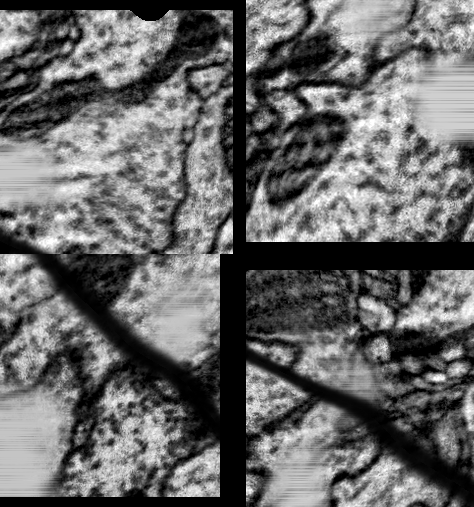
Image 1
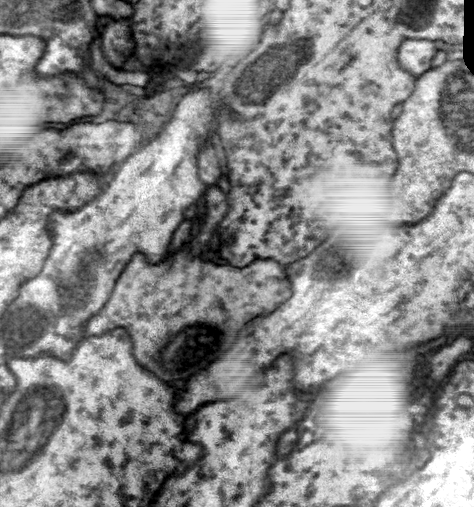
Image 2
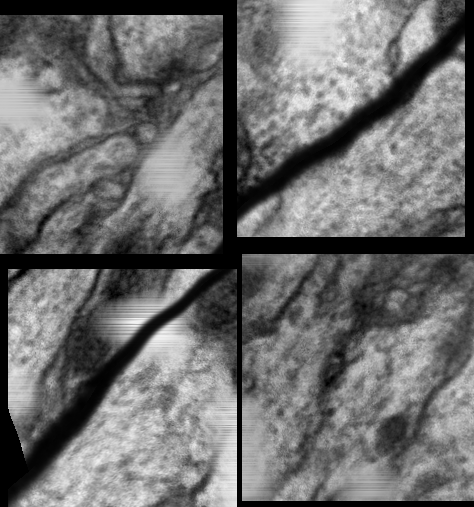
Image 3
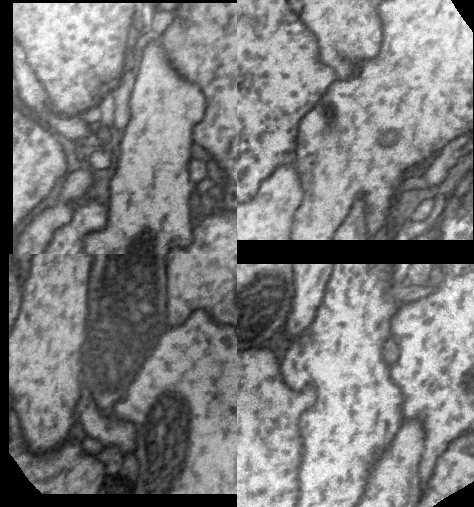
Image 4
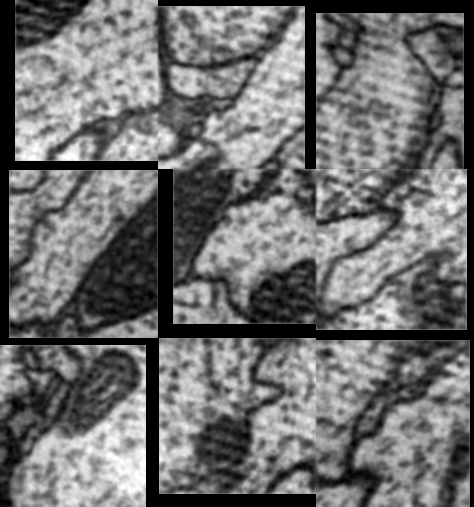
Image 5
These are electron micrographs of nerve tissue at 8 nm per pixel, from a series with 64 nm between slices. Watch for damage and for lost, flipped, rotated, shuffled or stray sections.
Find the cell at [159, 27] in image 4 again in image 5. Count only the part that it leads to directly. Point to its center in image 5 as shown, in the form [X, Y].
[345, 56]

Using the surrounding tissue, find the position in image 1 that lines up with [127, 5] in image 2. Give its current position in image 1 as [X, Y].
[385, 313]

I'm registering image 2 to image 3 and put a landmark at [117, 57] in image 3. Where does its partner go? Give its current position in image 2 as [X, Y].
[130, 46]

